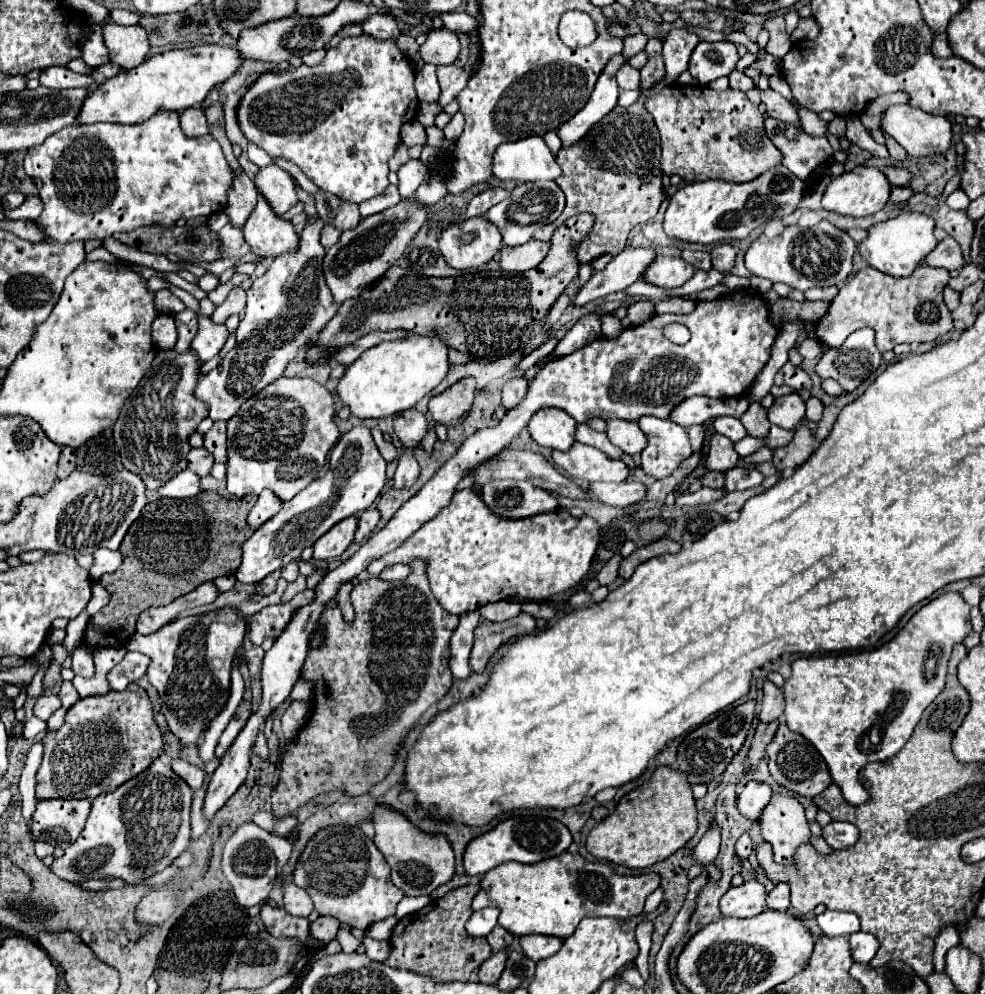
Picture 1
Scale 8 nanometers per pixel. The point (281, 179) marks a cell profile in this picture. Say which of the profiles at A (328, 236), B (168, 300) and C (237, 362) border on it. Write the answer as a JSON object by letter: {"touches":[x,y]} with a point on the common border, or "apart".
{"A":"apart","B":"apart","C":{"touches":[296,192]}}

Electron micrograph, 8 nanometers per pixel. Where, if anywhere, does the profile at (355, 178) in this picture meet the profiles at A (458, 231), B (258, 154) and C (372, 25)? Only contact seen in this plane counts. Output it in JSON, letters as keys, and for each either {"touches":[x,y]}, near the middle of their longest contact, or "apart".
{"A":"apart","B":{"touches":[261,148]},"C":{"touches":[379,38]}}

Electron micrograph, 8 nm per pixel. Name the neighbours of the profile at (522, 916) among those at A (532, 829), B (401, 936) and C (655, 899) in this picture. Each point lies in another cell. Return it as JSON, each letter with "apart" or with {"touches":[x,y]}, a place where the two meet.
{"A":{"touches":[524,864]},"B":{"touches":[473,897]},"C":{"touches":[646,898]}}

